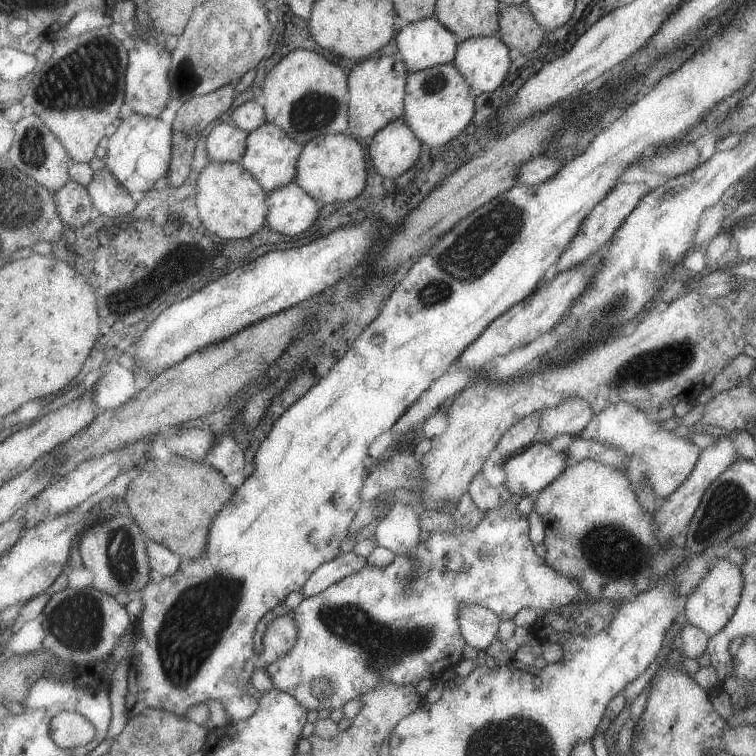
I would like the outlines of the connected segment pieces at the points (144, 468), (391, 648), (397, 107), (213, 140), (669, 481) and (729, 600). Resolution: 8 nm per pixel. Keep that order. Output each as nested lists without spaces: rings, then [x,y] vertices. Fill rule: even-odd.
[[[173,454],[170,461],[148,457],[139,464],[141,472],[128,484],[125,502],[131,516],[148,539],[164,544],[183,558],[199,558],[205,552],[210,528],[236,489],[225,484],[225,476],[207,462]]]
[[[502,488],[504,498],[504,506],[500,509],[493,509],[486,511],[486,517],[478,524],[475,530],[467,533],[463,531],[459,534],[449,534],[442,533],[441,531],[435,531],[430,535],[430,538],[426,542],[420,542],[420,545],[416,548],[416,552],[413,554],[414,557],[407,557],[403,555],[397,555],[394,561],[391,560],[391,564],[387,568],[375,568],[371,567],[369,564],[365,565],[363,570],[359,573],[353,575],[344,581],[339,581],[334,585],[331,585],[327,590],[320,592],[319,594],[313,595],[312,597],[305,598],[297,607],[289,608],[284,603],[276,606],[273,610],[270,610],[258,624],[258,628],[255,633],[255,646],[254,649],[260,655],[264,651],[264,636],[268,626],[275,620],[278,616],[283,616],[286,614],[291,614],[300,626],[300,637],[298,638],[295,648],[291,650],[287,656],[276,660],[273,664],[269,665],[267,670],[271,673],[274,680],[274,687],[285,691],[286,693],[292,694],[307,710],[312,709],[323,709],[332,711],[333,709],[343,709],[344,706],[353,699],[359,699],[379,686],[385,679],[391,679],[393,682],[399,683],[400,685],[407,686],[413,685],[418,688],[418,684],[422,680],[439,680],[441,675],[453,668],[461,662],[463,659],[463,649],[468,645],[466,638],[462,633],[462,626],[460,625],[460,604],[478,604],[488,609],[491,609],[494,613],[497,613],[502,620],[509,620],[517,616],[517,612],[521,608],[526,606],[533,608],[539,615],[545,611],[556,611],[569,603],[575,603],[576,601],[587,600],[584,590],[580,587],[580,584],[575,580],[569,578],[567,575],[561,574],[556,571],[554,567],[546,562],[543,557],[538,557],[533,553],[534,544],[531,542],[530,537],[530,517],[521,516],[517,510],[515,510],[516,505],[513,505],[509,500],[513,493],[507,488]],[[320,678],[328,678],[333,683],[334,693],[327,698],[319,699],[315,696],[313,690],[313,683]]]
[[[380,55],[357,62],[348,74],[350,86],[350,132],[370,141],[380,130],[406,113],[406,86],[411,70],[398,55]]]
[[[219,123],[207,137],[210,157],[217,162],[241,162],[247,152],[248,136],[235,123]]]
[[[624,402],[594,413],[590,424],[577,436],[621,449],[626,461],[620,470],[628,478],[631,490],[637,494],[638,488],[646,484],[660,500],[669,496],[689,476],[700,453],[700,448],[687,438],[664,429],[658,422],[648,419],[641,409]]]
[[[726,558],[716,559],[686,598],[683,614],[686,616],[687,623],[699,628],[708,637],[714,635],[734,613],[742,593],[743,583],[739,565],[733,561],[729,562]]]

